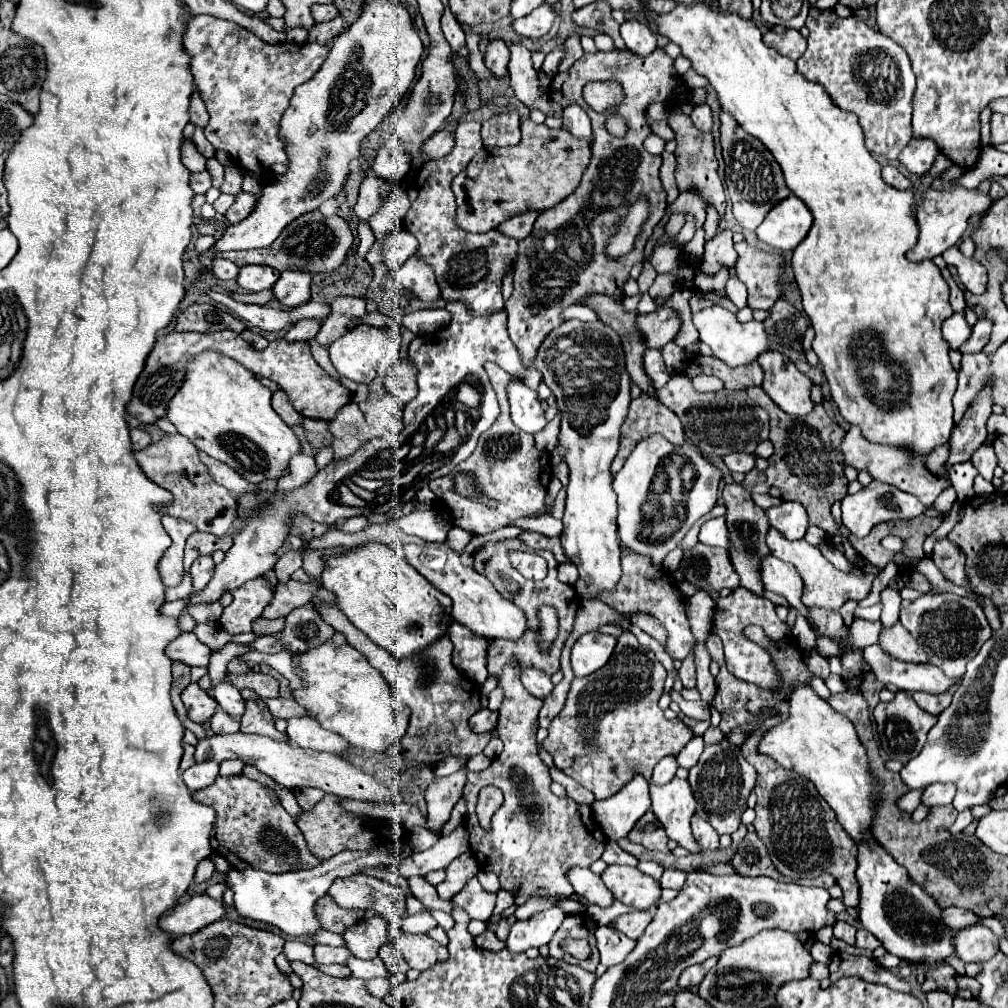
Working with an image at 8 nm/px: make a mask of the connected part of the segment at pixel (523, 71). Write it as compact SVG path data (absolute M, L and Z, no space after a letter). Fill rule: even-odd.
M522 43L510 45L510 85L518 97L528 109L540 109L546 117L560 117L562 107L556 103L550 103L546 97L540 97L538 89L538 75L530 61L530 51Z

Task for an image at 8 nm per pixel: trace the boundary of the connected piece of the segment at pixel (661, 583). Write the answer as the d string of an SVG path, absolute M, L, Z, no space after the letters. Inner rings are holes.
M626 553L622 557L622 579L620 579L616 591L604 593L604 595L600 595L600 599L606 605L610 605L612 609L616 609L616 611L627 616L637 612L654 615L664 625L664 629L668 631L666 653L672 659L684 659L688 655L690 647L694 645L690 623L688 623L688 617L684 613L684 597L678 593L678 587L672 583L670 575L662 567L656 567L654 563L650 563L650 559L646 559L642 555Z

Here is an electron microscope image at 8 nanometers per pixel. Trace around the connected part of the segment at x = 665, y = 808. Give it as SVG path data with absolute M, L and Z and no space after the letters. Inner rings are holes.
M674 777L664 787L654 787L654 783L650 783L650 797L652 811L664 825L666 835L678 841L678 845L688 849L690 853L700 853L690 831L690 819L696 811L696 799L690 791L688 781Z

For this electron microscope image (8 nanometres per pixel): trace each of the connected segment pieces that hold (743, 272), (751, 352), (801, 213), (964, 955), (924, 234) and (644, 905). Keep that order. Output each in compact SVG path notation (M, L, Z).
M746 241L736 243L734 249L738 253L738 279L748 287L748 307L766 311L782 293L778 283L784 273L782 257L764 253Z
M712 305L712 307L700 309L692 313L692 323L700 333L700 341L706 343L712 349L714 357L724 361L728 367L740 367L740 365L752 363L760 353L768 351L768 335L764 333L764 325L760 321L740 323L736 315L724 307Z
M794 195L780 201L756 229L760 241L768 243L772 249L790 251L794 249L812 227L810 209Z
M980 923L964 927L954 931L954 951L964 963L988 961L998 951L998 937Z
M948 187L944 191L928 189L924 193L924 197L921 197L917 203L916 221L918 221L918 229L920 229L918 243L916 243L916 247L907 252L906 257L910 261L918 263L918 261L934 259L934 257L942 255L946 249L954 247L958 243L958 239L962 237L962 233L968 227L968 217L972 217L976 213L978 215L986 213L990 203L992 203L990 195L978 193L976 189L972 189L972 191L968 191L964 187Z
M610 865L602 873L602 881L612 891L614 899L622 901L624 905L632 905L638 911L650 909L660 897L660 885L636 867Z

